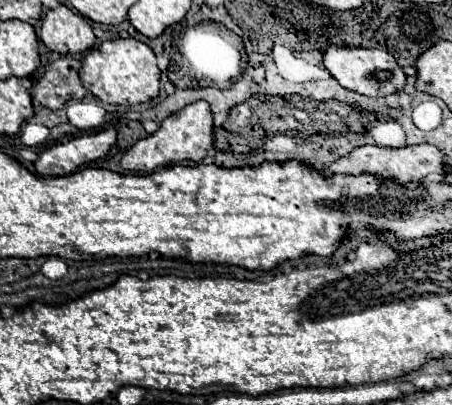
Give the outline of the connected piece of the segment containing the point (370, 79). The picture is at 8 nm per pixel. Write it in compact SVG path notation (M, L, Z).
M329 47L323 53L323 63L325 67L331 71L331 75L345 87L351 89L355 93L361 95L371 95L371 97L379 97L379 95L391 95L391 93L399 93L403 91L407 77L403 73L403 69L399 67L397 59L381 49L355 49L355 47Z

